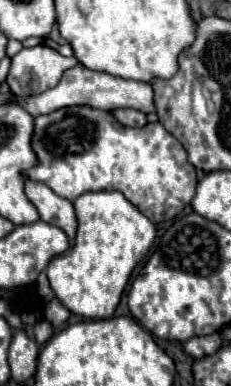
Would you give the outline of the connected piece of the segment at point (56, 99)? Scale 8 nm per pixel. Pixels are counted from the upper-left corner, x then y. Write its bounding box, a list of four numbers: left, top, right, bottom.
[16,65,154,117]

